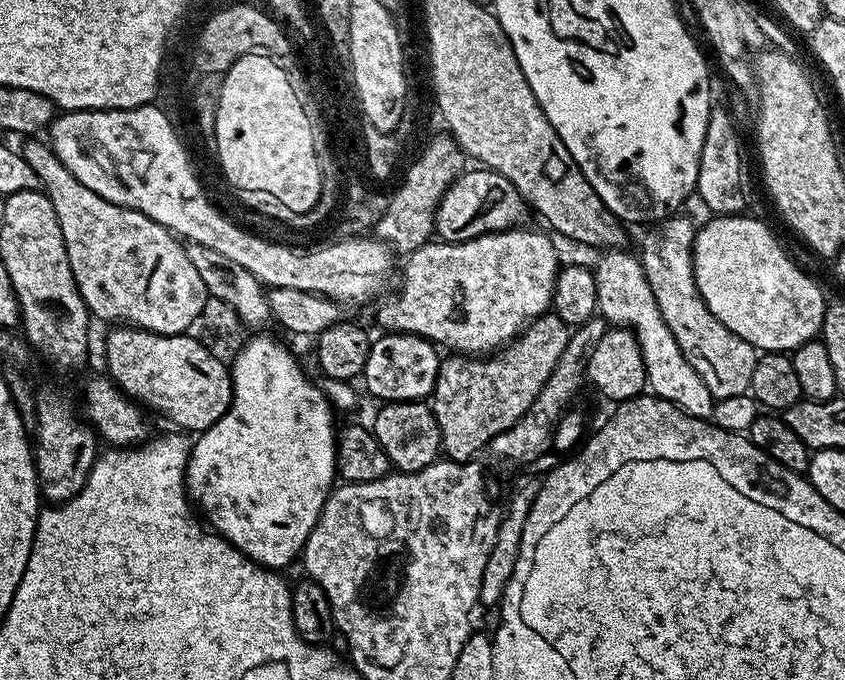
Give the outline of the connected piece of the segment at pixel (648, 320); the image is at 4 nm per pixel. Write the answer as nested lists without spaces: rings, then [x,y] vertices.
[[[608,250],[601,256],[604,257],[594,264],[600,295],[599,315],[609,325],[635,332],[644,363],[644,378],[651,395],[678,406],[688,416],[711,417],[717,399],[710,394],[706,382],[698,378],[698,370],[686,362],[678,342],[674,342],[674,334],[670,334],[670,326],[666,326],[662,310],[658,310],[658,302],[654,302],[654,290],[650,290],[650,282],[646,282],[639,255],[632,253],[631,256],[628,250]]]

